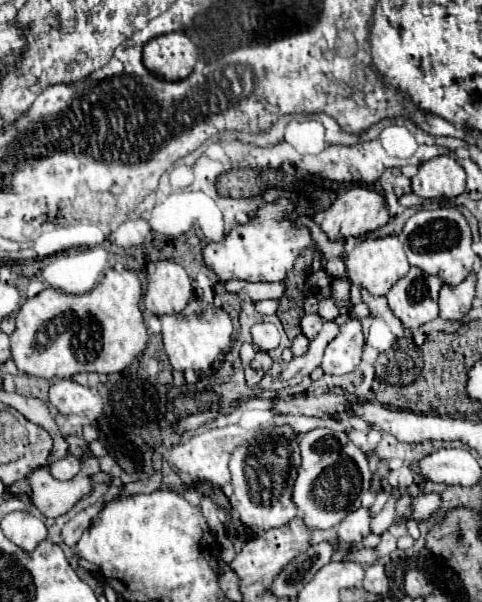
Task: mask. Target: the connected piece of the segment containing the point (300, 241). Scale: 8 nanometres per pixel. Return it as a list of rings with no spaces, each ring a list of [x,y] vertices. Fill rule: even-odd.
[[[288,199],[264,205],[256,215],[250,217],[248,225],[238,225],[224,237],[224,241],[208,243],[202,249],[206,265],[222,281],[284,281],[286,275],[292,271],[292,265],[300,251],[310,247],[308,229],[296,229],[290,221],[292,209],[294,203]]]

